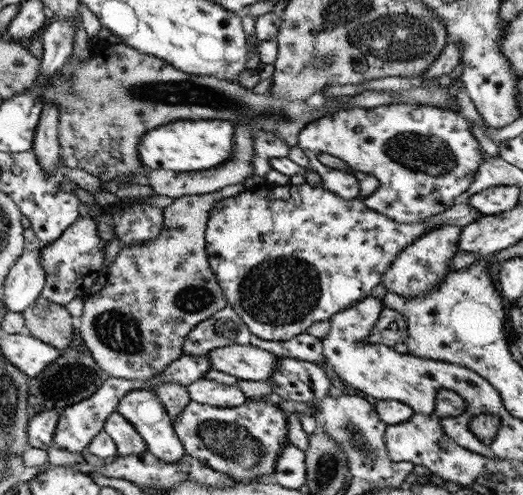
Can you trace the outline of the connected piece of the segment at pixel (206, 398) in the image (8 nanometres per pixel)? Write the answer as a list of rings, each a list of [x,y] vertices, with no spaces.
[[[205,378],[197,379],[185,388],[192,401],[212,407],[236,407],[247,400],[236,386],[218,384]]]

